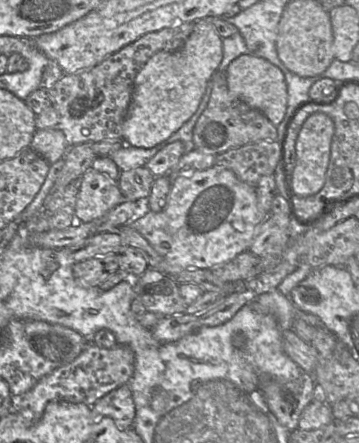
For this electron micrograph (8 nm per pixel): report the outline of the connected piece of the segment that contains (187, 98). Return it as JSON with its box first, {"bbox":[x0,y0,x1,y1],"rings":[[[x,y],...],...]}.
{"bbox":[122,21,223,149],"rings":[[[210,21],[194,22],[193,30],[183,47],[177,51],[155,53],[136,75],[132,98],[122,126],[122,142],[136,148],[150,149],[170,138],[197,111],[206,86],[223,57],[222,38]]]}

